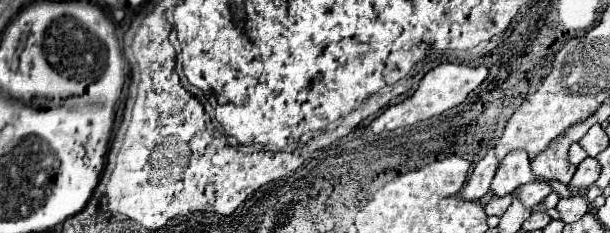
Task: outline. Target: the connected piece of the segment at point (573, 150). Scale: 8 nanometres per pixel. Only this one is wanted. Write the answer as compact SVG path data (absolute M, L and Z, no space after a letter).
M572 143L572 145L570 145L568 159L570 159L570 163L572 163L572 165L580 165L586 157L588 157L588 153L586 153L578 143Z

